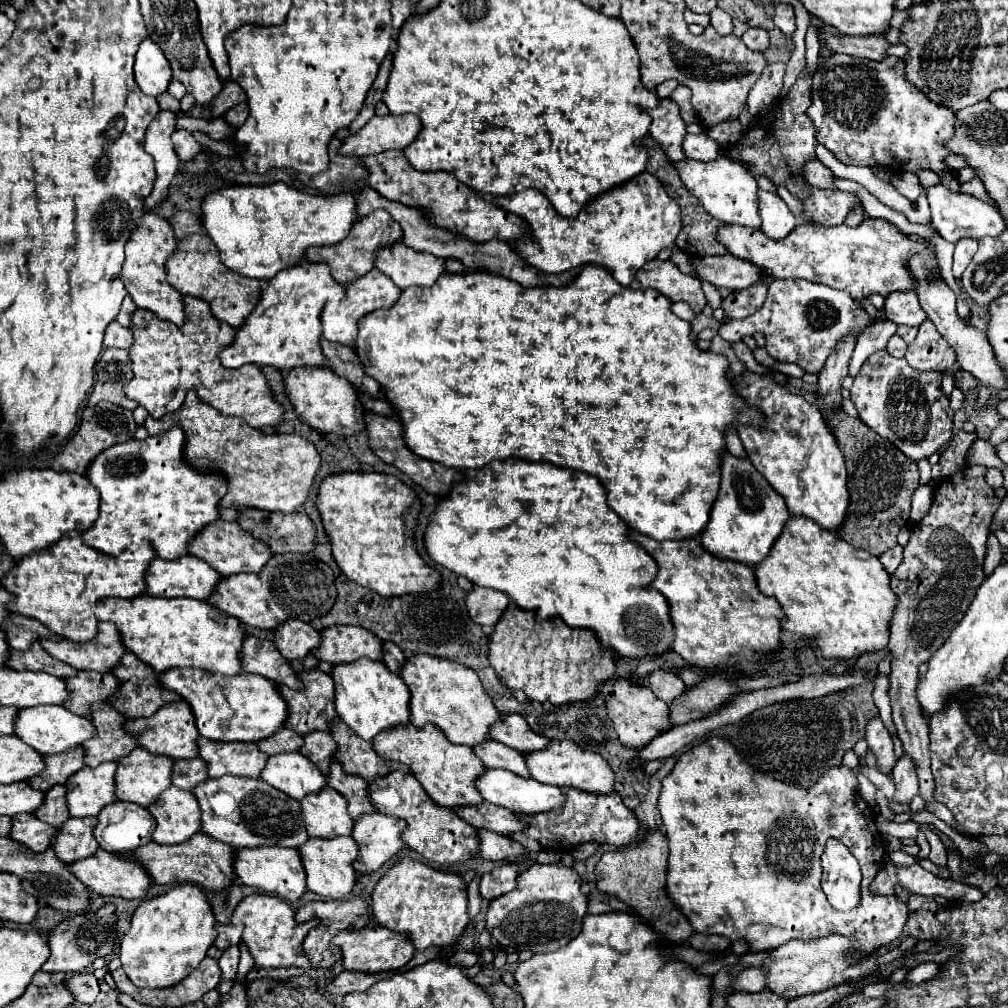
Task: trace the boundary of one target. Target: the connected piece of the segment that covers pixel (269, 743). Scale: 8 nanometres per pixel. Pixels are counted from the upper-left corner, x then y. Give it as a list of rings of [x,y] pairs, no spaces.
[[[282,729],[274,735],[270,735],[270,739],[262,739],[258,741],[258,749],[266,755],[278,755],[278,753],[288,753],[288,751],[298,751],[302,747],[302,737],[290,729]]]

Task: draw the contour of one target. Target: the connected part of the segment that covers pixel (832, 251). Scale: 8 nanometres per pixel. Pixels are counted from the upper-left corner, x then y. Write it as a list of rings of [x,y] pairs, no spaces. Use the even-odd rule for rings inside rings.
[[[872,217],[864,219],[864,223],[854,229],[848,225],[796,225],[794,231],[780,241],[768,239],[760,229],[722,225],[718,227],[718,241],[730,255],[750,261],[770,279],[806,279],[812,283],[822,283],[832,289],[848,291],[854,301],[862,301],[872,293],[888,297],[894,291],[914,289],[916,281],[906,269],[906,261],[924,249],[924,243],[906,239],[906,235],[892,223]]]

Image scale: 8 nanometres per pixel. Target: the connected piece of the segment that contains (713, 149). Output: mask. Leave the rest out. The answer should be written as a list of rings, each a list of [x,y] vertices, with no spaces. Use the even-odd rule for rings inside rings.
[[[688,133],[682,141],[682,151],[688,159],[696,159],[696,161],[712,161],[722,155],[722,147],[716,141],[712,141],[706,133],[698,133],[698,135]]]

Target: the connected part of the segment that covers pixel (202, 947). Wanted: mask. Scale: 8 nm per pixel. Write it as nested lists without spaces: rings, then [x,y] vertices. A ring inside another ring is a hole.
[[[192,883],[176,885],[158,897],[144,899],[130,923],[130,931],[120,941],[120,961],[130,981],[138,987],[156,989],[180,983],[200,965],[216,939],[212,907],[204,891]]]

